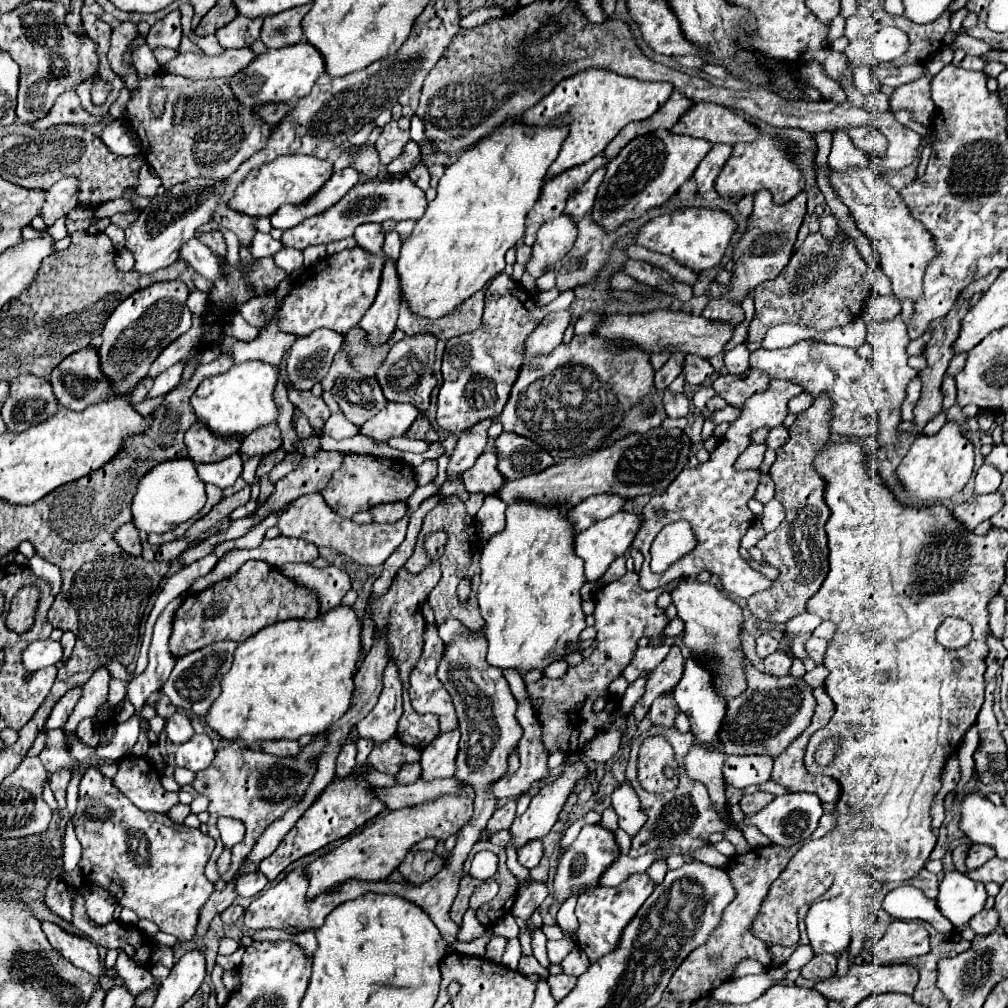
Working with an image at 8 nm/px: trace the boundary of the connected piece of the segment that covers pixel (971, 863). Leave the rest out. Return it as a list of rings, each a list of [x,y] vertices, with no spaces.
[[[972,844],[970,852],[968,852],[968,858],[966,858],[966,866],[968,866],[968,870],[976,870],[976,868],[980,868],[982,864],[986,864],[994,856],[996,856],[994,848]]]

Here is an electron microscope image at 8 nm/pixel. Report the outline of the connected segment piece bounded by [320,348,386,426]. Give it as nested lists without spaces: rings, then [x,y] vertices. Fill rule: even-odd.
[[[344,348],[338,350],[338,354],[334,356],[334,362],[332,362],[328,374],[324,376],[324,380],[322,380],[320,384],[322,384],[322,388],[324,388],[326,392],[330,392],[330,394],[334,396],[334,400],[336,400],[338,406],[342,408],[344,416],[346,416],[352,424],[356,424],[356,426],[362,426],[366,420],[370,420],[372,416],[376,416],[376,414],[384,408],[384,404],[386,404],[386,398],[384,398],[384,394],[382,394],[382,388],[380,388],[380,384],[378,384],[378,380],[376,380],[374,376],[368,378],[368,376],[360,374],[360,372],[352,366],[352,362],[350,362],[350,358],[348,358],[348,354],[346,354]]]

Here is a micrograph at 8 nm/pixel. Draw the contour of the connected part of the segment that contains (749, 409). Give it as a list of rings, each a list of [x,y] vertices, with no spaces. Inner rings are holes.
[[[772,380],[770,388],[766,392],[750,396],[746,400],[740,416],[732,422],[730,430],[724,434],[718,448],[710,454],[708,462],[700,464],[696,470],[684,468],[676,476],[676,480],[668,486],[666,492],[650,498],[650,502],[642,510],[642,516],[646,516],[644,526],[632,542],[632,548],[640,550],[644,556],[642,570],[638,572],[642,588],[654,590],[654,588],[660,588],[682,576],[696,578],[702,570],[708,570],[708,572],[720,576],[722,588],[740,598],[750,598],[754,592],[766,590],[772,584],[760,572],[752,570],[744,562],[744,558],[738,554],[740,538],[746,534],[746,530],[756,520],[748,508],[748,500],[756,492],[756,484],[760,482],[760,470],[736,470],[734,462],[752,444],[750,434],[754,430],[766,428],[766,426],[774,428],[784,422],[784,418],[788,416],[788,400],[798,396],[800,392],[802,392],[802,388],[794,382]],[[676,520],[688,520],[692,524],[692,530],[696,534],[696,548],[692,552],[688,552],[686,556],[682,556],[678,562],[674,562],[666,572],[654,574],[648,566],[650,564],[650,544],[666,524],[672,524]]]

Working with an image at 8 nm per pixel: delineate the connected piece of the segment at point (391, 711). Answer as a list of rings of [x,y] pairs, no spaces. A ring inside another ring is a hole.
[[[390,660],[388,668],[384,670],[384,688],[382,688],[378,704],[372,708],[372,712],[366,718],[362,718],[356,724],[358,736],[370,738],[376,744],[382,744],[384,740],[396,736],[396,726],[400,716],[402,716],[400,670],[396,660]]]

